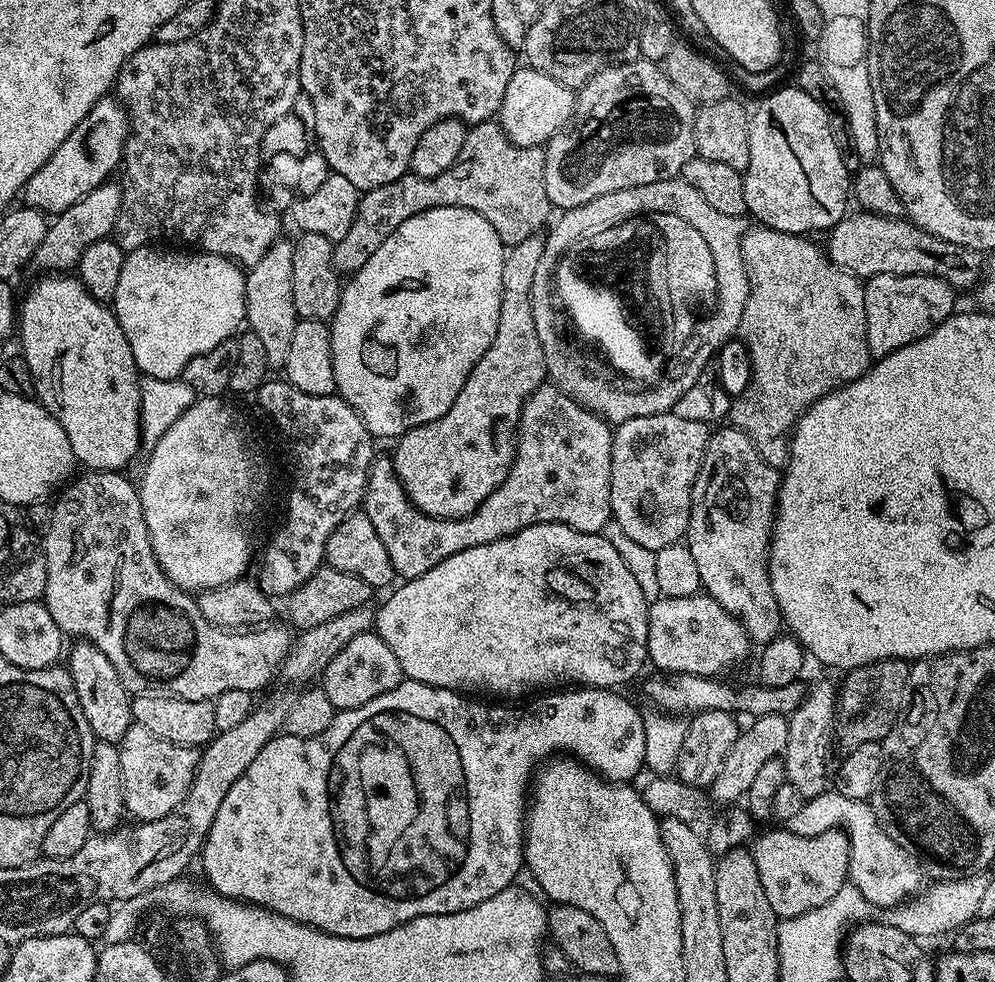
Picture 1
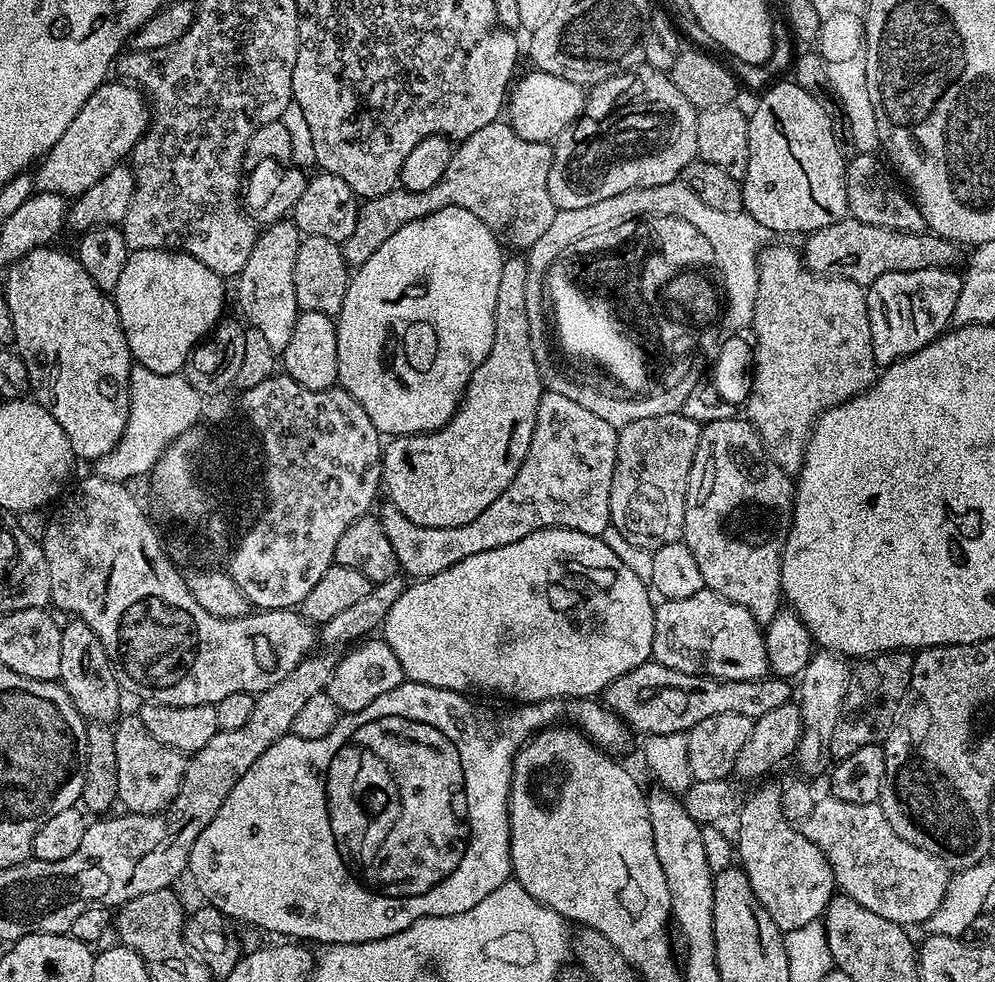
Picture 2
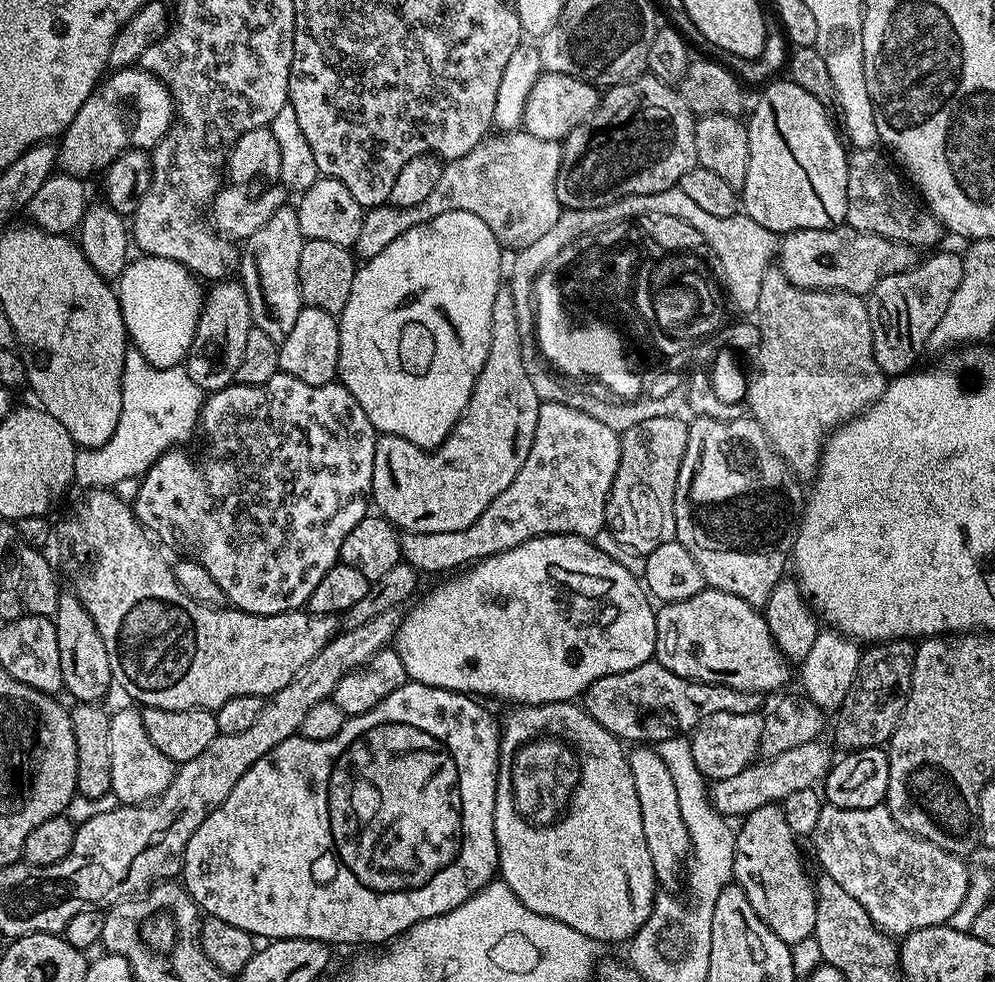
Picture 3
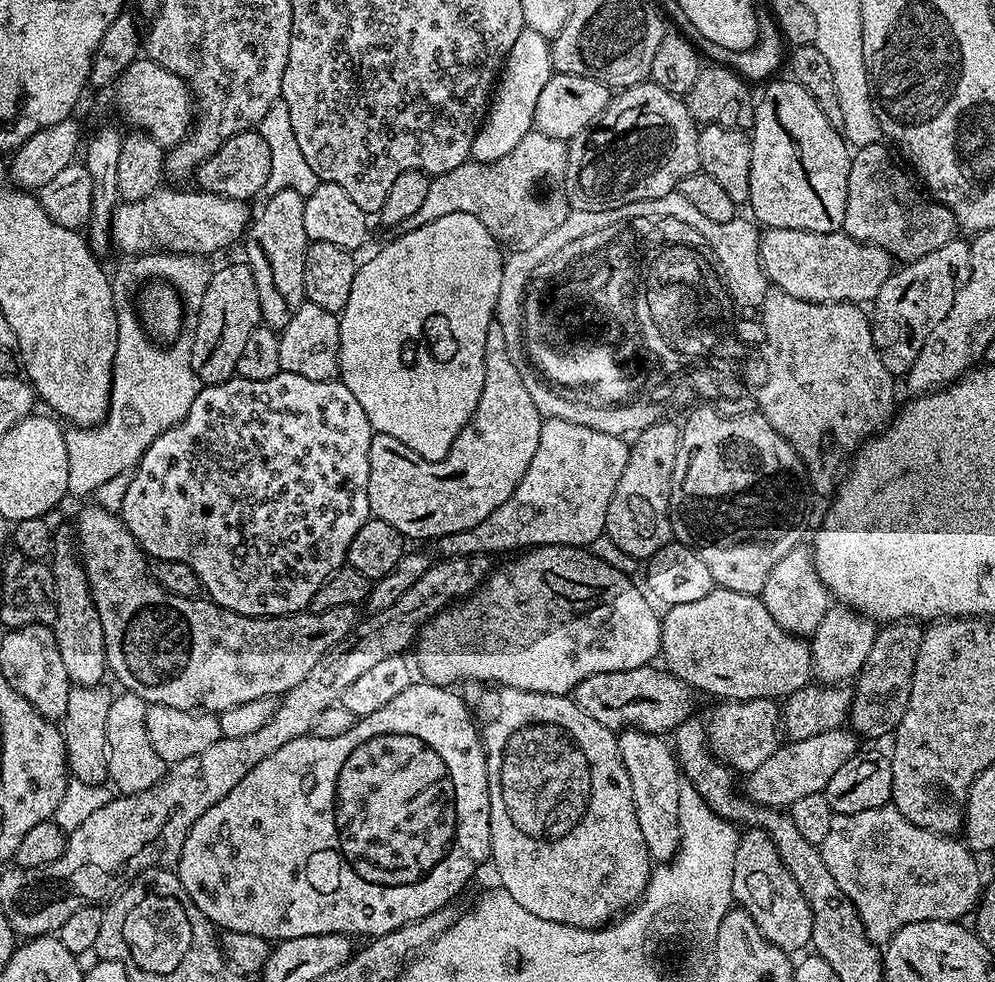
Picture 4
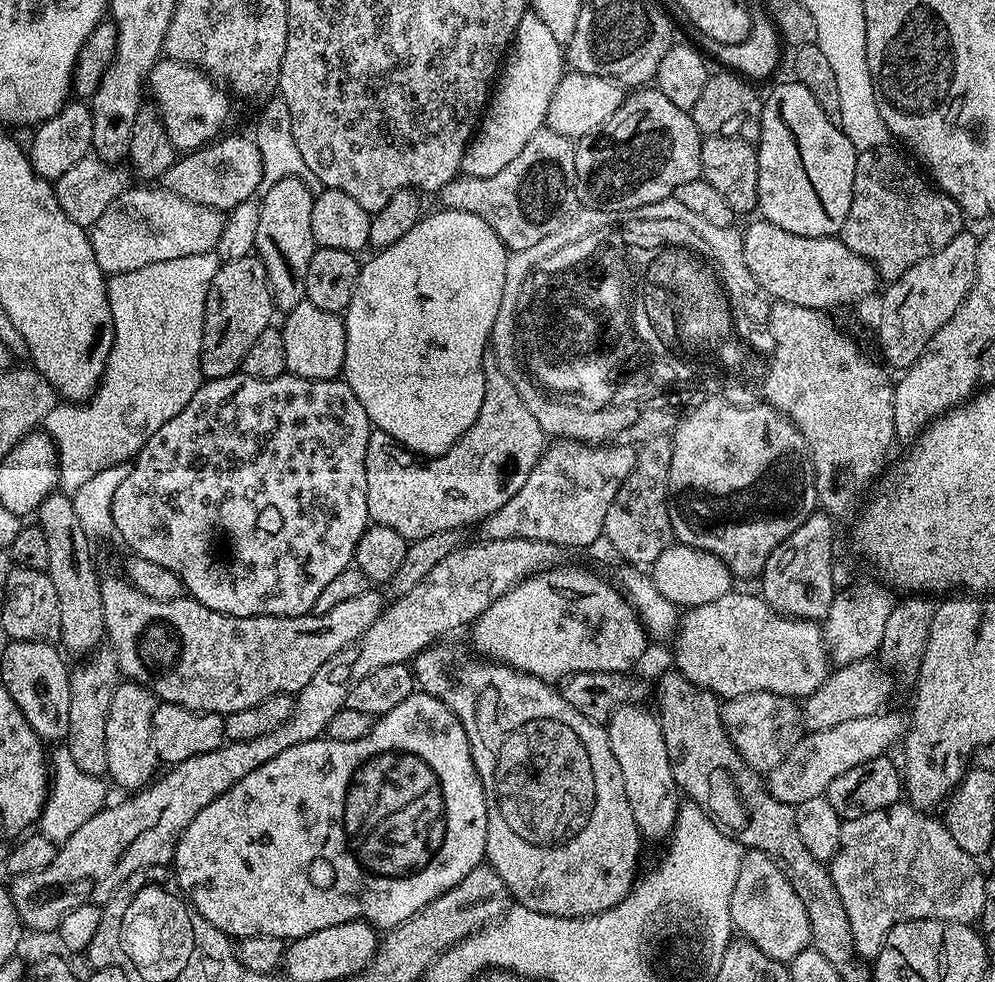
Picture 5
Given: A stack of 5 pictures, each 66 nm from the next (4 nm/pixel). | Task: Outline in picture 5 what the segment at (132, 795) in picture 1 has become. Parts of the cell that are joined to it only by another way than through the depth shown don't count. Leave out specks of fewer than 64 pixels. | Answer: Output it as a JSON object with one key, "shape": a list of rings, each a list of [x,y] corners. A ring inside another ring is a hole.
{"shape":[[[117,684],[114,698],[110,698],[110,714],[106,714],[106,776],[115,787],[117,784],[127,790],[147,788],[157,775],[158,761],[150,742],[150,722],[157,703],[157,697],[141,684]]]}

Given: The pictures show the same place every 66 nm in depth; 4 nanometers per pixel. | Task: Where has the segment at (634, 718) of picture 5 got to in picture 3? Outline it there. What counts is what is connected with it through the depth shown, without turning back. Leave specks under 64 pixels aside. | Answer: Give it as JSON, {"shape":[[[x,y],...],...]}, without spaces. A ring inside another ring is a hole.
{"shape":[[[636,746],[628,752],[628,765],[634,774],[634,790],[638,790],[638,807],[642,809],[642,831],[646,834],[646,846],[650,850],[650,862],[654,862],[656,883],[661,889],[676,890],[681,887],[686,876],[686,865],[692,855],[692,839],[688,833],[686,822],[682,822],[682,806],[678,806],[678,793],[674,786],[674,778],[666,762],[657,754],[655,747]]]}

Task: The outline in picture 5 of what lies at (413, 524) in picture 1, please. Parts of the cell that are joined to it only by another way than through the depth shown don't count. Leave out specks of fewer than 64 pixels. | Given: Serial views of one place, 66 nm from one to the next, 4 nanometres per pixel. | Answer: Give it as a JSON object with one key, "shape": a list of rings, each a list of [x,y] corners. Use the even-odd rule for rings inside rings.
{"shape":[[[569,438],[549,443],[534,470],[530,470],[530,478],[522,482],[522,490],[483,521],[483,539],[526,538],[556,544],[561,550],[587,550],[594,538],[603,536],[606,510],[610,510],[614,494],[618,494],[636,461],[635,447],[604,447],[608,446],[589,446]]]}

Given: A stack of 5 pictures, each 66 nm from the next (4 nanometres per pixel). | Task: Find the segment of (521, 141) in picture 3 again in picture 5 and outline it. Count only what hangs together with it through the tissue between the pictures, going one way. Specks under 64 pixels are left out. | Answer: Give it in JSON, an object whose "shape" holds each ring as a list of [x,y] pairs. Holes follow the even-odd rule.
{"shape":[[[545,126],[536,131],[530,142],[522,146],[521,153],[502,170],[490,177],[461,174],[440,189],[438,199],[449,212],[465,212],[482,218],[512,252],[530,250],[542,238],[562,230],[581,211],[574,174],[575,153],[576,145],[569,136]]]}

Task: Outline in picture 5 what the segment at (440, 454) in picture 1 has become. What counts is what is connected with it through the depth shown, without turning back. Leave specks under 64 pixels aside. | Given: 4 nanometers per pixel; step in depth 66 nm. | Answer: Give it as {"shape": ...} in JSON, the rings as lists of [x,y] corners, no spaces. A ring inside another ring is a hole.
{"shape":[[[488,354],[484,358],[484,385],[486,394],[482,398],[482,410],[466,434],[454,442],[445,456],[418,458],[417,453],[408,451],[385,434],[373,430],[366,442],[366,506],[371,523],[390,526],[398,530],[408,541],[426,538],[430,534],[464,530],[467,524],[479,525],[493,516],[500,507],[518,490],[522,482],[530,478],[530,470],[540,461],[540,455],[546,447],[546,433],[538,426],[538,418],[526,410],[526,402],[514,390],[514,382],[498,366],[495,356]]]}

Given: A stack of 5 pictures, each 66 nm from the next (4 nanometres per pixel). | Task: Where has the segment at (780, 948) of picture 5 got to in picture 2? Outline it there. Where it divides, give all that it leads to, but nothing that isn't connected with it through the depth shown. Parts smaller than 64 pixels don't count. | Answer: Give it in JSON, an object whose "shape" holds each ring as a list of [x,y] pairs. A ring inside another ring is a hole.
{"shape":[[[761,783],[749,797],[743,799],[736,816],[738,822],[738,838],[736,837],[736,856],[740,867],[747,874],[751,889],[757,895],[763,908],[782,932],[792,932],[801,929],[811,921],[819,919],[827,904],[836,892],[836,883],[833,878],[832,867],[828,864],[820,848],[814,846],[799,829],[792,827],[781,810],[782,786],[777,784]]]}

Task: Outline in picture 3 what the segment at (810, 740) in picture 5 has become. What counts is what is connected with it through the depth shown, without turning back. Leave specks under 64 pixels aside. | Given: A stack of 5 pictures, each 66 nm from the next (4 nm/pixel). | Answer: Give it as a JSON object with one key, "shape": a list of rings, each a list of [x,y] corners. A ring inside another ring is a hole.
{"shape":[[[819,739],[806,742],[802,746],[794,746],[794,750],[786,750],[777,756],[757,759],[748,765],[742,774],[734,774],[734,778],[722,778],[711,781],[708,799],[712,807],[725,818],[745,818],[752,811],[767,804],[779,805],[790,794],[797,790],[816,788],[832,768],[834,755]]]}

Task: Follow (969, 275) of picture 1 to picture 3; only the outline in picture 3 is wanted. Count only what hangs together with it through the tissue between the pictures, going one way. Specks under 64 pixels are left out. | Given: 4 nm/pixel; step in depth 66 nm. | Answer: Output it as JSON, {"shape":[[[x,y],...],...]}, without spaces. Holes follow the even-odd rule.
{"shape":[[[847,226],[827,228],[826,230],[798,230],[797,232],[790,232],[787,233],[787,235],[785,235],[778,244],[778,267],[781,272],[786,274],[786,278],[791,284],[798,286],[799,288],[822,288],[825,290],[835,290],[837,292],[852,292],[855,296],[867,297],[869,293],[871,293],[872,287],[874,287],[879,280],[886,278],[895,272],[905,272],[907,268],[913,268],[917,262],[917,249],[912,248],[908,244],[899,244],[890,238],[882,238],[878,234],[870,234],[869,232],[859,232],[858,230],[854,230],[853,228],[849,228]]]}

